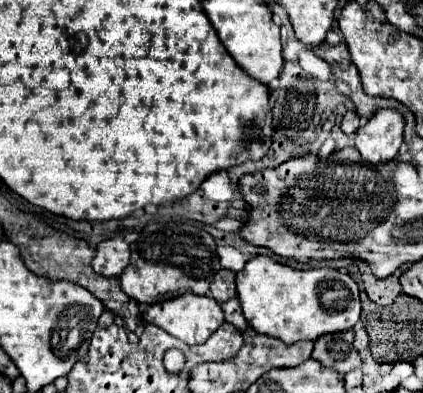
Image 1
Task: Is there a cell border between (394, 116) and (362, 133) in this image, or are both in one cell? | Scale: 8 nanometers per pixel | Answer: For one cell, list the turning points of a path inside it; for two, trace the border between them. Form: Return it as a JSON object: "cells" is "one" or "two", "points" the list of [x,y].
{"cells":"one","points":[[362,132]]}

